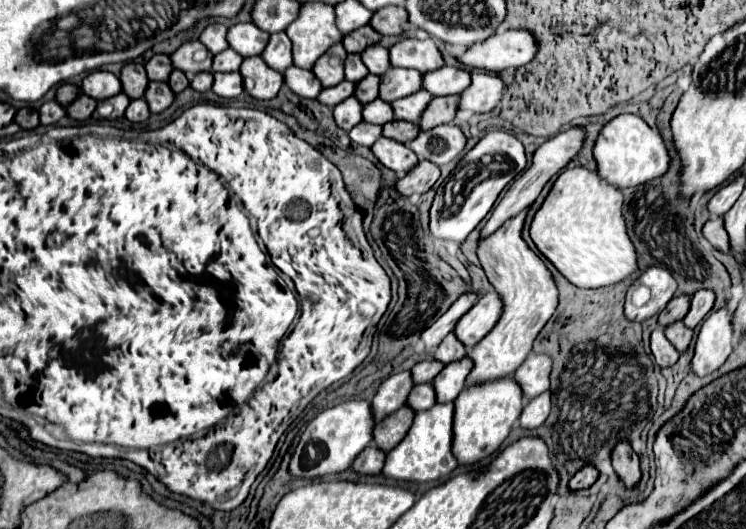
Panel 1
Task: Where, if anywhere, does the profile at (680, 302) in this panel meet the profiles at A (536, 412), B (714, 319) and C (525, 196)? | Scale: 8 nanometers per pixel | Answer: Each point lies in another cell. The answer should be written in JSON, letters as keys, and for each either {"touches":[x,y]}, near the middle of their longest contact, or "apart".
{"A":"apart","B":"apart","C":"apart"}

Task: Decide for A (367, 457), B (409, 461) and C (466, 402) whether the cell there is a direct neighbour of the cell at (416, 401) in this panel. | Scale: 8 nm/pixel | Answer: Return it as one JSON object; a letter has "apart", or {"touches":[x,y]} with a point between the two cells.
{"A":"apart","B":{"touches":[426,408]},"C":"apart"}

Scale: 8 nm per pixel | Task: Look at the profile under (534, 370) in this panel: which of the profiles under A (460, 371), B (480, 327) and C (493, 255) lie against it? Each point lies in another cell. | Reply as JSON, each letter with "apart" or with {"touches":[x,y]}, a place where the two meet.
{"A":"apart","B":"apart","C":{"touches":[521,363]}}

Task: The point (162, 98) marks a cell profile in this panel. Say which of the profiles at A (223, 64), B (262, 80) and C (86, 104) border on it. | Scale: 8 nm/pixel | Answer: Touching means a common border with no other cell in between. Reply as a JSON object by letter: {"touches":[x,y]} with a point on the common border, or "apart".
{"A":"apart","B":"apart","C":"apart"}

